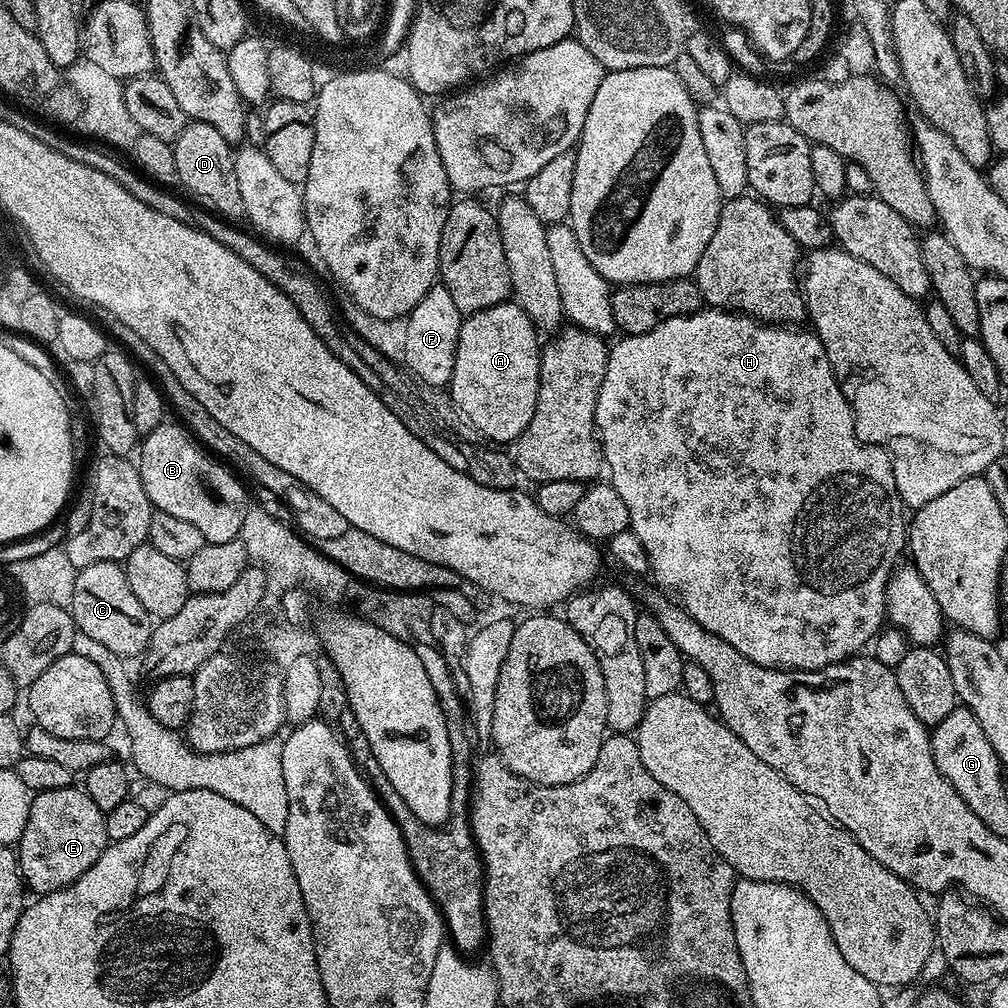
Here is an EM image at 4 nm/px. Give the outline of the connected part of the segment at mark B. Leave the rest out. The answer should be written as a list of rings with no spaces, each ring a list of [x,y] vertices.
[[[165,422],[143,437],[138,448],[140,481],[153,509],[183,518],[202,530],[205,541],[230,542],[239,537],[250,499],[239,484],[237,473],[213,456],[183,423]]]

